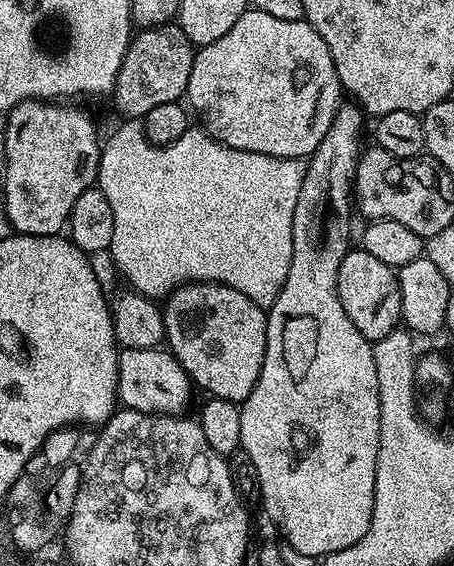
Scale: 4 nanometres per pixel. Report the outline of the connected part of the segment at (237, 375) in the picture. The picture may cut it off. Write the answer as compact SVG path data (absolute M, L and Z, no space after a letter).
M185 283L176 287L164 300L165 338L168 350L183 365L190 380L214 399L226 399L238 405L255 389L259 373L263 369L263 357L267 349L267 311L255 305L251 297L243 297L239 289L231 289L222 283Z

